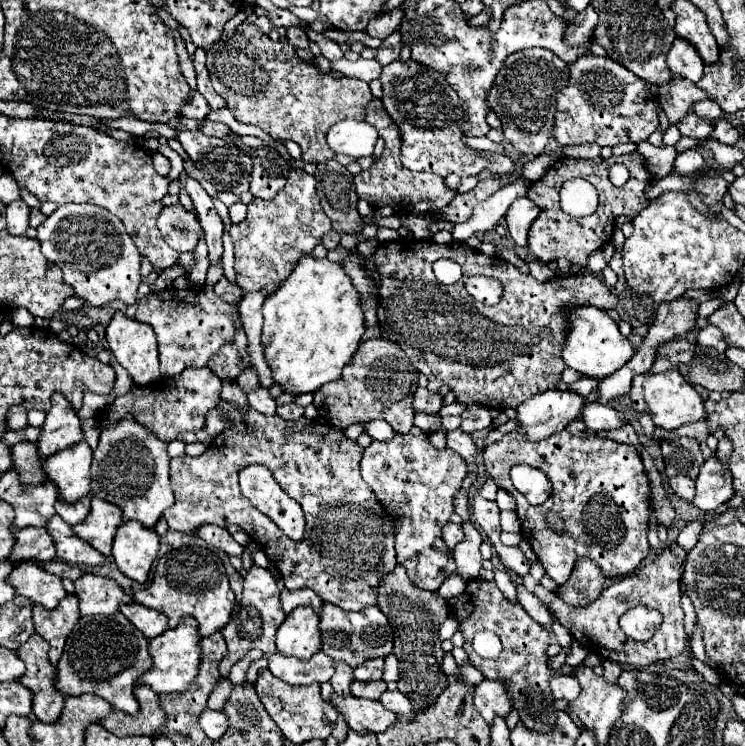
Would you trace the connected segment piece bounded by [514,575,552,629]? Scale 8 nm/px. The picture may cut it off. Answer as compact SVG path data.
M514 575L514 579L518 581L518 601L522 603L522 607L526 609L526 613L534 619L534 621L538 621L540 625L544 625L546 629L550 629L550 625L552 625L552 613L540 603L540 599L536 597L536 595L532 595L532 593L528 593L524 587L522 587L522 577L520 575Z

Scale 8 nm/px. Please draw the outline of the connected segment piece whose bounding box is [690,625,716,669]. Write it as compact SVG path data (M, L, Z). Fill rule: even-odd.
M696 625L696 631L694 631L694 635L692 635L692 645L690 645L690 649L692 649L692 655L696 657L696 659L700 659L702 663L706 663L706 665L710 665L710 667L714 667L716 669L716 663L706 655L706 651L704 651L704 641L702 641L702 629L700 629L700 625Z

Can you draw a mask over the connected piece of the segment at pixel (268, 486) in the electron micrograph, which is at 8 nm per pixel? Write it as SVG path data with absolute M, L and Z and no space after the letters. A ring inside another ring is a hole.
M250 465L240 473L240 487L252 505L270 517L292 541L304 539L304 513L300 505L276 485L268 469Z

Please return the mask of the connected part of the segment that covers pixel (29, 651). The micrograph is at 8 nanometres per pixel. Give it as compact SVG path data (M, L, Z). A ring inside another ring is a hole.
M34 633L16 653L26 663L26 671L18 681L32 691L32 713L42 723L56 723L64 707L64 695L54 689L56 669L48 661L48 643Z

